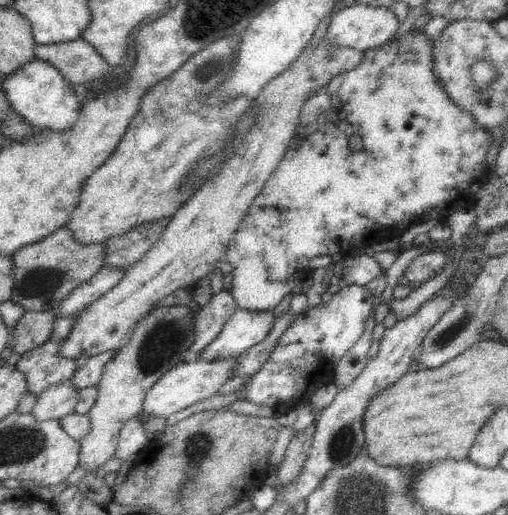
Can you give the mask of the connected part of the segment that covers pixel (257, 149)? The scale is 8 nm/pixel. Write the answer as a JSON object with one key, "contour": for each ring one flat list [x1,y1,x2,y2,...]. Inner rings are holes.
{"contour":[[321,43,313,47,306,48,299,58,280,75,271,79,262,92,258,94,257,105,261,107,256,128,244,137,242,145,238,146,236,153,230,157,230,161,224,165,224,169,218,172,209,182,200,189,171,216,170,223,164,228,152,249,140,259,140,262,126,269,122,279,110,291,100,295,94,303,88,304,78,313,78,317,67,336,60,340,60,356,66,359,76,360,76,369,78,369,86,358,98,355,99,353,116,350,123,341,130,335,135,327,135,323,140,320,152,308,158,305,167,295,173,294,180,288,191,288,195,281,201,277,213,272,217,262,226,261,229,243,236,233,241,219,256,195,262,190,266,179,274,172,274,169,284,158,292,137,296,134,296,127,299,125,300,109,304,101,318,91,322,85,335,75,350,71,363,61,363,51,352,48,336,48]]}

